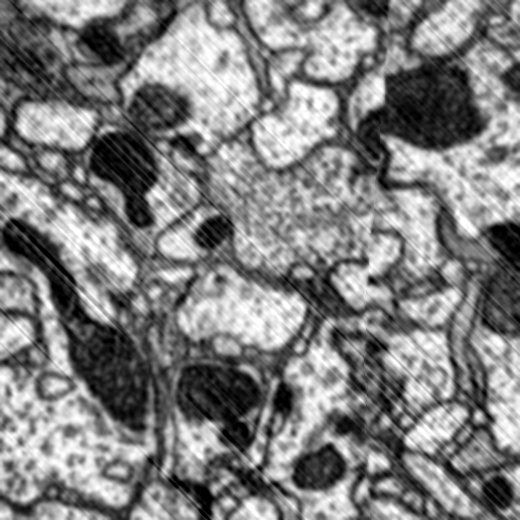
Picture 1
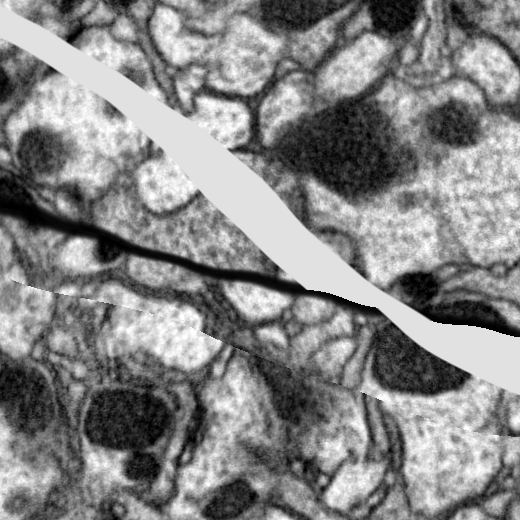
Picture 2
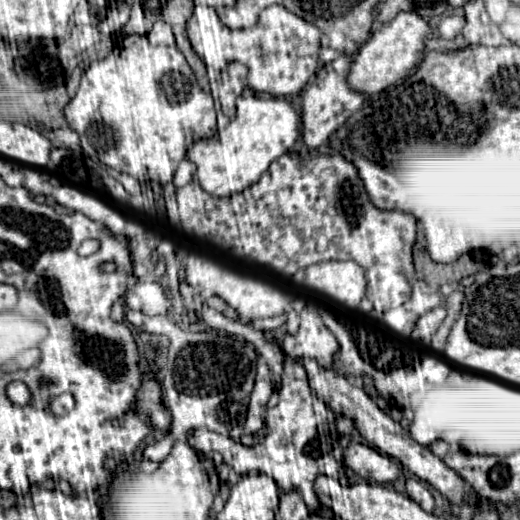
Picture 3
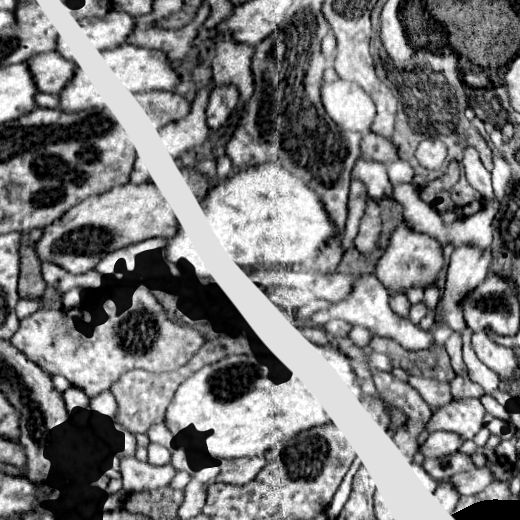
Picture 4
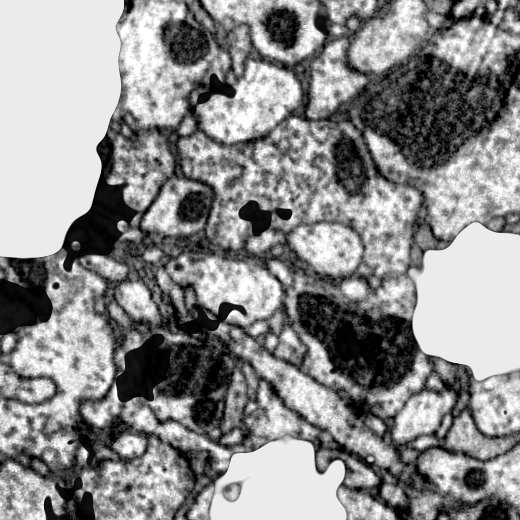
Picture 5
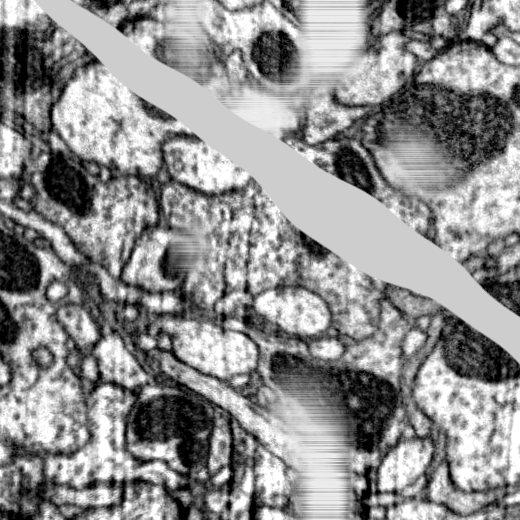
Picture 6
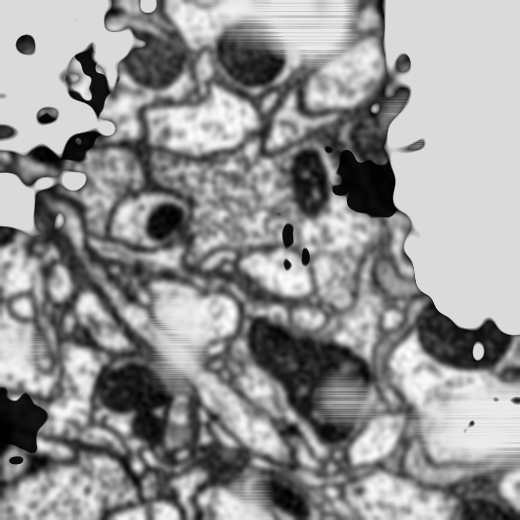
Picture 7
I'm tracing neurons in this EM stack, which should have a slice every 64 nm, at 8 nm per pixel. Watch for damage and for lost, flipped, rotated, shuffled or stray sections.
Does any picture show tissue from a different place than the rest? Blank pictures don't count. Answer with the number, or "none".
4

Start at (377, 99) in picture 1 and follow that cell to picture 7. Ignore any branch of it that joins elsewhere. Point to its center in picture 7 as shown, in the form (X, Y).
(290, 124)

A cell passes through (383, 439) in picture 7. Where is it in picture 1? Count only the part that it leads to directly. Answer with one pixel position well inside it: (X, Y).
(438, 426)

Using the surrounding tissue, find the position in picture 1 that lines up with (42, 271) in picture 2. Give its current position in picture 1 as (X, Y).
(150, 255)

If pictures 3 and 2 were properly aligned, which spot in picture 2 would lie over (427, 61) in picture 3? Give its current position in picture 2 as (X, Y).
(384, 82)

